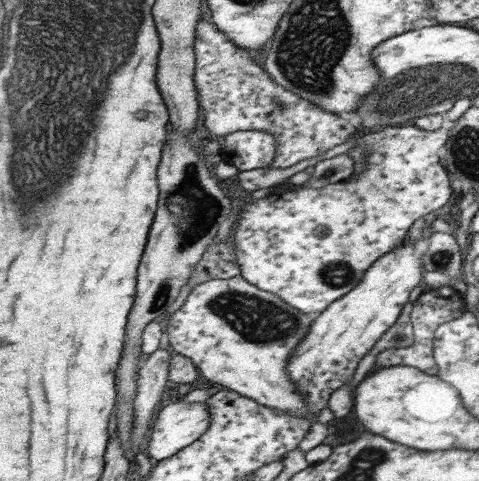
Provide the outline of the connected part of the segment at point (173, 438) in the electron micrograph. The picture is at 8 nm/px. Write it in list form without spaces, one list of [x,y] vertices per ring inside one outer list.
[[[178,400],[176,403],[163,407],[159,410],[152,426],[150,442],[147,446],[149,455],[157,461],[162,461],[183,451],[209,430],[212,423],[211,416],[211,407],[207,402]]]

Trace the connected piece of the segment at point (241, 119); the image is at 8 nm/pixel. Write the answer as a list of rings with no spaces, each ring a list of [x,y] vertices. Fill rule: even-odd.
[[[205,17],[201,18],[197,26],[195,77],[200,94],[200,106],[204,110],[203,125],[211,133],[211,139],[216,136],[224,138],[237,131],[253,129],[269,131],[277,135],[279,148],[277,148],[277,158],[267,168],[291,168],[299,160],[323,154],[329,148],[343,144],[348,138],[353,138],[360,133],[347,120],[338,117],[328,109],[321,108],[320,105],[313,104],[312,101],[305,100],[304,97],[297,96],[297,92],[279,84],[261,66],[257,66],[254,54],[258,52],[251,54],[251,50],[241,48],[235,40],[231,40],[225,32],[221,32],[221,28],[213,23],[211,18],[208,22]]]

